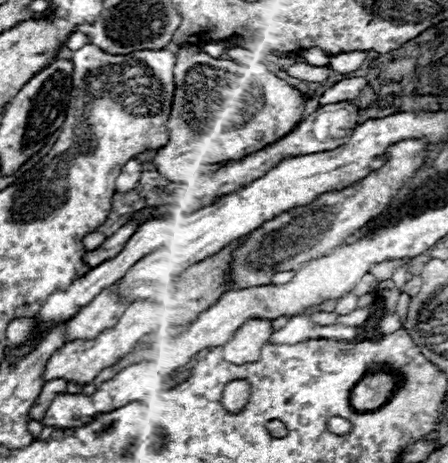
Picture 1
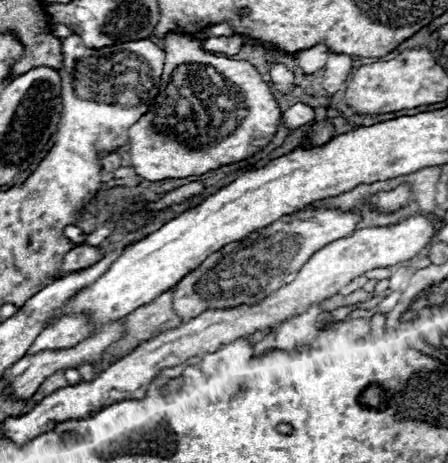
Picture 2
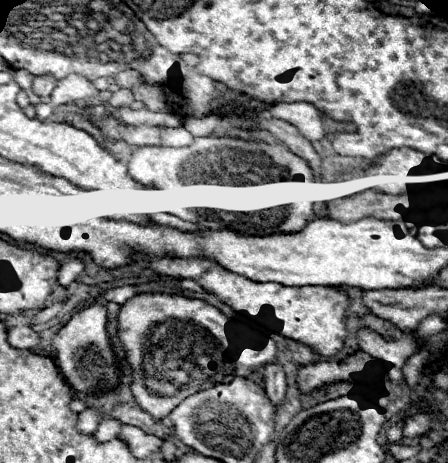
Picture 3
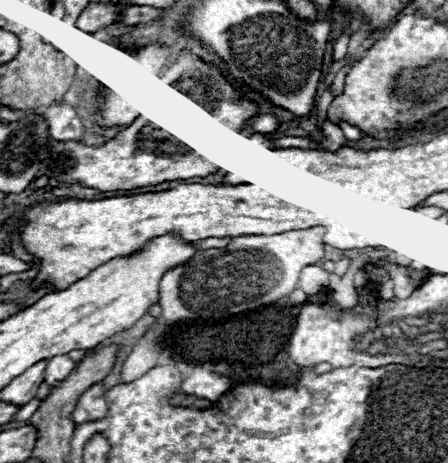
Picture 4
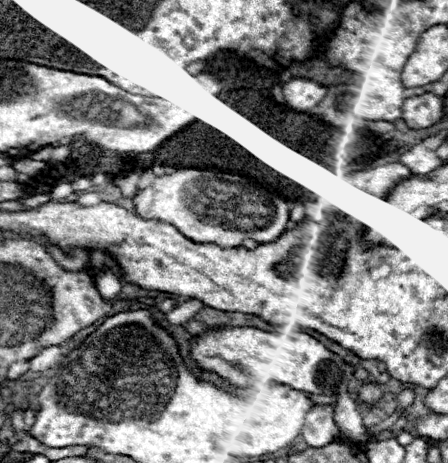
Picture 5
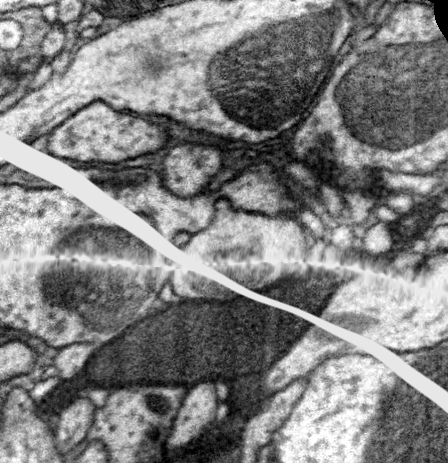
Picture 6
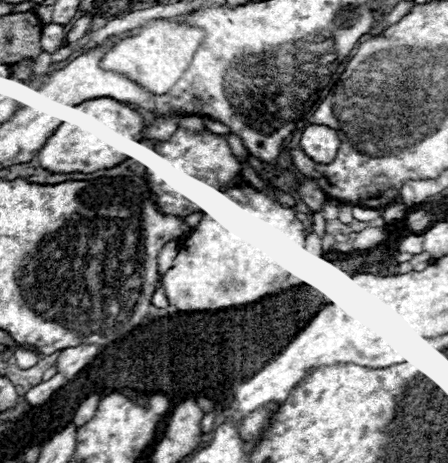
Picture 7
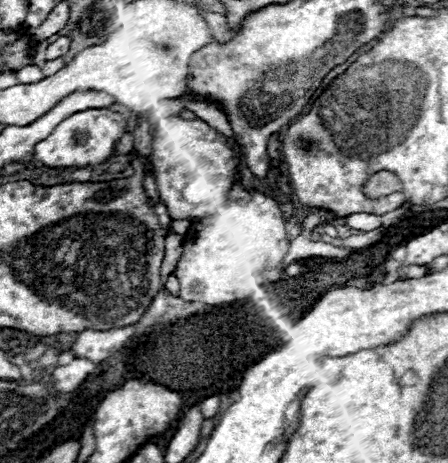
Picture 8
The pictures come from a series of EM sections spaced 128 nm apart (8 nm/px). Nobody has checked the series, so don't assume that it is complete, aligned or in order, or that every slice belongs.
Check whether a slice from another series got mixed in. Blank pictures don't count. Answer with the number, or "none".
none

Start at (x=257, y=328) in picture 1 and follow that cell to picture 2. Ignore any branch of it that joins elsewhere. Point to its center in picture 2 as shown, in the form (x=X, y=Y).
(x=231, y=361)

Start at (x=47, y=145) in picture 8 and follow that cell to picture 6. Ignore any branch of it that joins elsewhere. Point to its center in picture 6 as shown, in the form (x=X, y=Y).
(x=99, y=134)

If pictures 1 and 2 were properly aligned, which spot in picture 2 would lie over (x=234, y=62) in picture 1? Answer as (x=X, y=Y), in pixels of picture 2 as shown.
(x=228, y=59)

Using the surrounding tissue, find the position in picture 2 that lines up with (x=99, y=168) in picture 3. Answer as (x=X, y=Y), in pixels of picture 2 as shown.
(x=351, y=205)

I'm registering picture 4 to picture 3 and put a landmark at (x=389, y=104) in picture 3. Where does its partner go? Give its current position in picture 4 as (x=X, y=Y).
(x=154, y=433)

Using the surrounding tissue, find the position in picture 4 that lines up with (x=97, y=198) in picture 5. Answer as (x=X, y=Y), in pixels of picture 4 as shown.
(x=344, y=247)

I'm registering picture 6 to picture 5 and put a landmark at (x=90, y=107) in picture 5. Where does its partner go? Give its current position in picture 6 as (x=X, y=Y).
(x=396, y=318)

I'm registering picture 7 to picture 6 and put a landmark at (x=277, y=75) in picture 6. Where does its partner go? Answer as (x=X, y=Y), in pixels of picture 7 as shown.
(x=280, y=80)

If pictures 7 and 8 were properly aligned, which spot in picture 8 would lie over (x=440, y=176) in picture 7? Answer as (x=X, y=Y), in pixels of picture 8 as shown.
(x=433, y=177)

